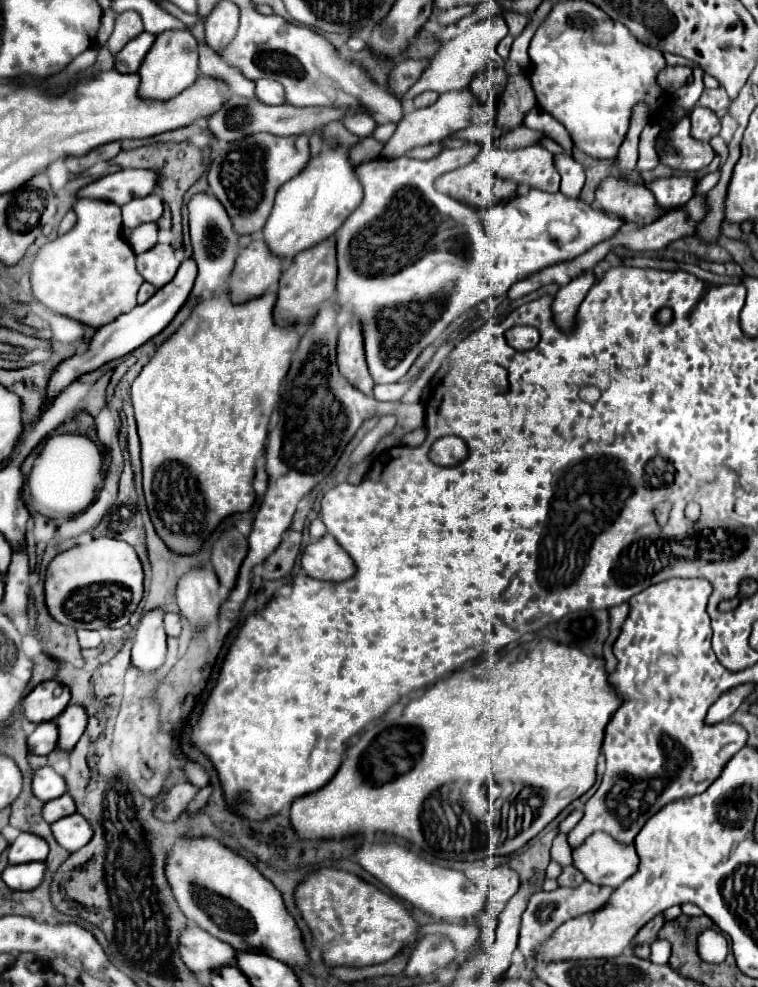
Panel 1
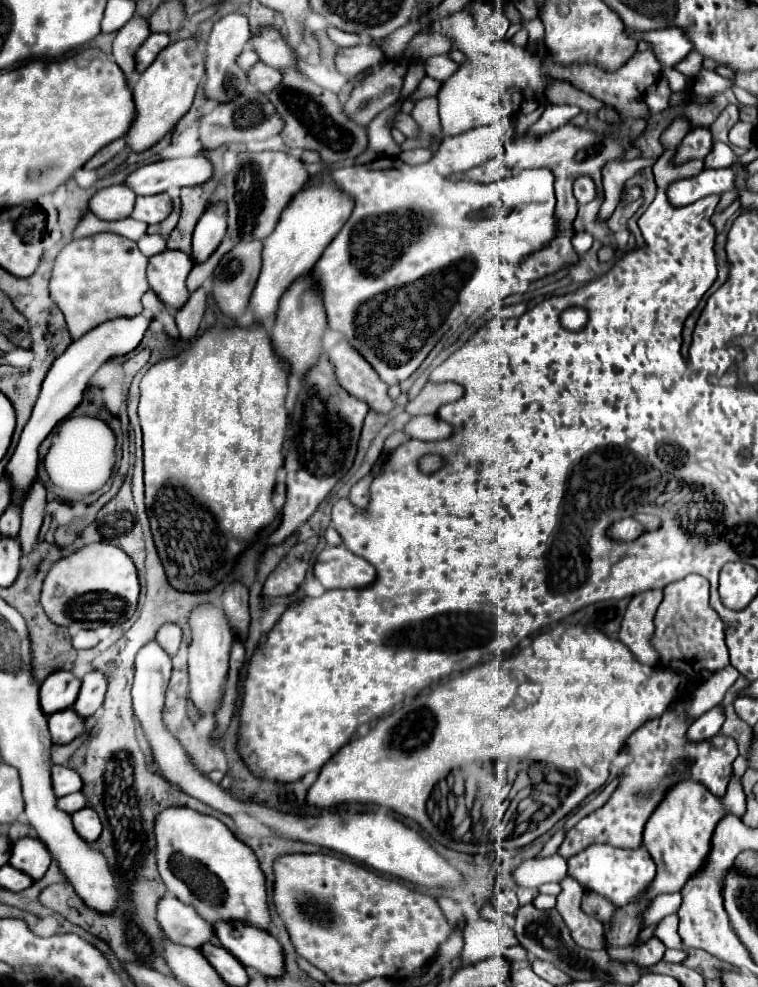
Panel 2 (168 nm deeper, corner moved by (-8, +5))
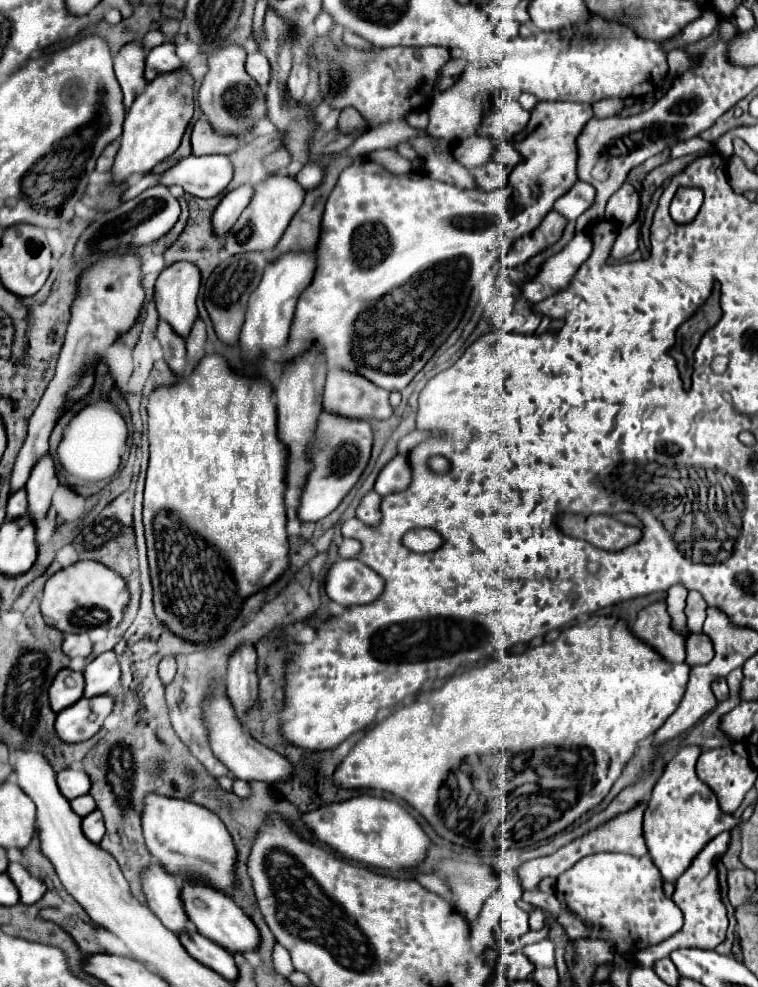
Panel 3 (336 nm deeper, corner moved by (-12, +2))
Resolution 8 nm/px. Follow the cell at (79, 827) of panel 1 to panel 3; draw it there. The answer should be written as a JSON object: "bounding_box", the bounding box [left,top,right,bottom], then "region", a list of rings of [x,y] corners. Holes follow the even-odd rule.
{"bounding_box":[82,810,106,844],"region":[[[94,810],[94,812],[90,812],[88,816],[82,818],[82,832],[94,844],[98,844],[104,838],[106,830],[104,830],[104,820],[102,820],[100,810]]]}

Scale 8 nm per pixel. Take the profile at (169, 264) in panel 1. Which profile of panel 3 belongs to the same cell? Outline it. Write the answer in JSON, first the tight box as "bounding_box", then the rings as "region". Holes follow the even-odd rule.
{"bounding_box":[156,262,200,336],"region":[[[180,262],[164,268],[156,280],[156,310],[176,334],[188,336],[196,316],[196,298],[200,290],[200,270],[196,264]]]}

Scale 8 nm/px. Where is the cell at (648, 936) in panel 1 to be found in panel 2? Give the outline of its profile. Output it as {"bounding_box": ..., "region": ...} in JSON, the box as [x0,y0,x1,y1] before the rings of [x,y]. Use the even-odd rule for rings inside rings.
{"bounding_box":[606,937,666,967],"region":[[[656,937],[648,939],[648,941],[646,941],[644,945],[640,945],[640,947],[606,949],[606,953],[608,953],[608,957],[610,957],[612,961],[616,961],[616,959],[622,961],[622,963],[624,963],[624,961],[636,961],[640,967],[656,965],[658,961],[662,961],[664,951],[666,951],[666,947],[660,945],[660,941],[656,941]]]}

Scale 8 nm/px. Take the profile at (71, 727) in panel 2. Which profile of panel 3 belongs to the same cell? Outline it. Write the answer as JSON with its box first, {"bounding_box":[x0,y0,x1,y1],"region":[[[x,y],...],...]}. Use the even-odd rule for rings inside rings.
{"bounding_box":[54,694,112,744],"region":[[[104,694],[90,700],[82,698],[80,702],[64,708],[62,712],[58,712],[54,724],[58,738],[66,744],[76,744],[92,738],[100,730],[104,718],[110,714],[112,704],[112,694]]]}

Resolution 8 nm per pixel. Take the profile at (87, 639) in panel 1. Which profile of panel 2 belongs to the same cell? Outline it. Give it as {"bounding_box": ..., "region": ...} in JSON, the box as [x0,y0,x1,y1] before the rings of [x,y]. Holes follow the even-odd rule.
{"bounding_box":[72,631,98,649],"region":[[[78,631],[74,637],[72,637],[72,647],[74,649],[90,649],[90,647],[96,647],[98,645],[98,635],[94,631]]]}

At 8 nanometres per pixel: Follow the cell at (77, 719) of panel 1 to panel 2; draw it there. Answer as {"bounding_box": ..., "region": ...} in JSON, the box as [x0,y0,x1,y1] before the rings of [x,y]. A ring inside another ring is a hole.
{"bounding_box":[74,671,108,717],"region":[[[88,671],[82,679],[82,689],[78,693],[78,699],[74,703],[76,713],[80,713],[80,717],[90,717],[94,715],[94,711],[102,705],[104,695],[108,689],[108,677],[102,671]]]}

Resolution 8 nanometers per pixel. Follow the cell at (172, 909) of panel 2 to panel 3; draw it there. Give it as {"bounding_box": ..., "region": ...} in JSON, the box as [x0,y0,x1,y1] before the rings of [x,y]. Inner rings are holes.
{"bounding_box":[142,864,188,936],"region":[[[150,864],[142,872],[148,908],[178,936],[188,932],[188,916],[184,914],[184,902],[180,902],[180,884],[182,882],[176,876],[164,872],[158,864]]]}

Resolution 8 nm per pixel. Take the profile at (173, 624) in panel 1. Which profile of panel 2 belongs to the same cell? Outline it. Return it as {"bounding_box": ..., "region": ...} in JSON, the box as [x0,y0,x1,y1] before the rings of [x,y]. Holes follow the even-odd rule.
{"bounding_box":[156,625,182,657],"region":[[[162,625],[160,633],[156,635],[156,643],[170,655],[174,657],[182,641],[182,629],[176,629],[176,625]]]}

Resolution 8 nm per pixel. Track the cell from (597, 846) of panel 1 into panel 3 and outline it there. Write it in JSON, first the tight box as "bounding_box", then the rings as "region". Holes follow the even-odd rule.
{"bounding_box":[556,852,682,954],"region":[[[614,852],[586,856],[558,876],[556,896],[572,910],[572,914],[558,918],[572,940],[582,936],[606,938],[620,950],[634,954],[648,944],[666,940],[682,928],[682,912],[672,900],[666,900],[660,870],[654,866],[650,854],[640,858]],[[584,922],[600,926],[600,932],[590,932]]]}

